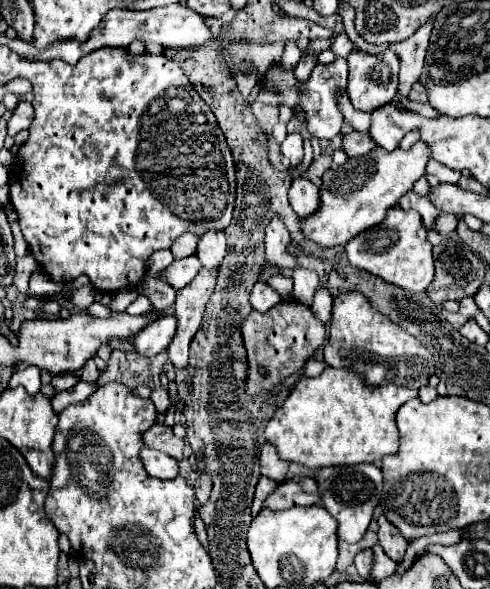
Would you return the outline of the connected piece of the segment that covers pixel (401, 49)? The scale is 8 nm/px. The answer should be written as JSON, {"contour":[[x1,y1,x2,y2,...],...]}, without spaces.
{"contour":[[434,16,428,18,428,22,422,28,418,28,408,40,392,46,392,50,400,58,400,86,398,86,398,90,402,92,402,96,408,96,412,84,416,84,420,78,432,24,434,24]]}

